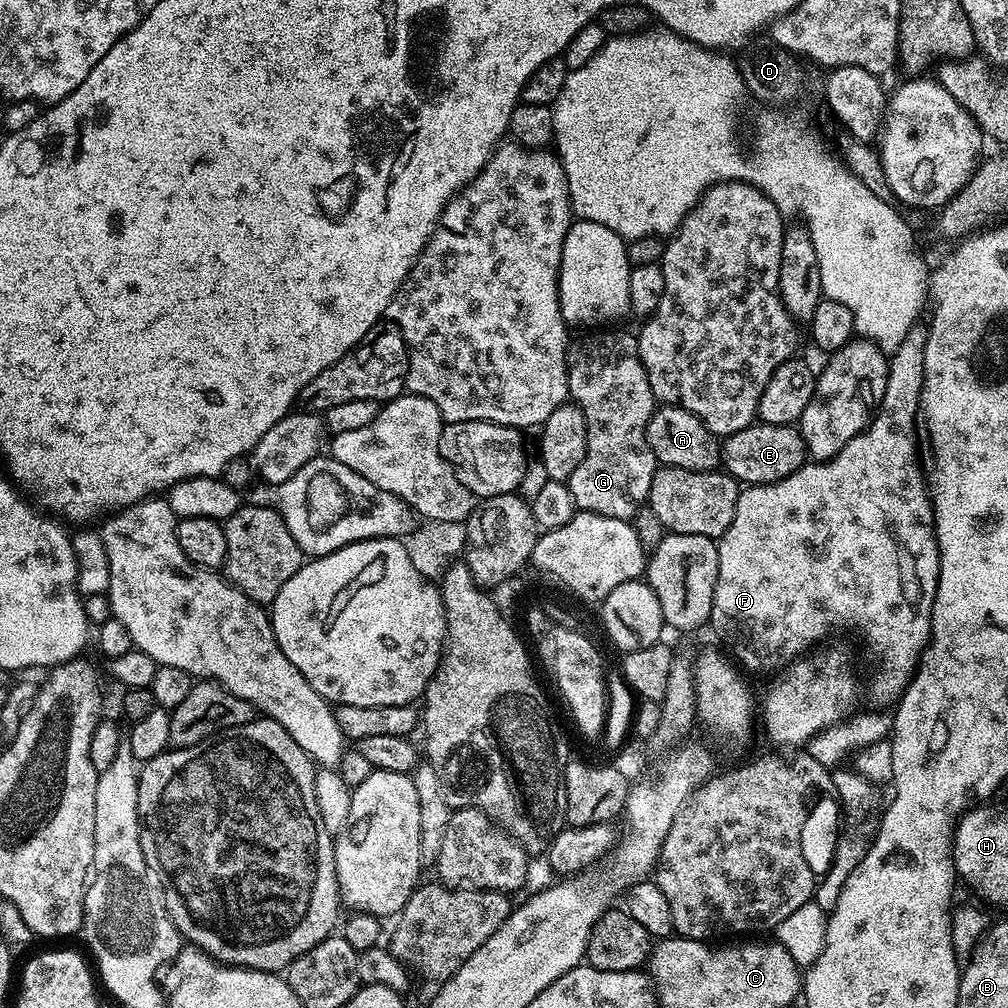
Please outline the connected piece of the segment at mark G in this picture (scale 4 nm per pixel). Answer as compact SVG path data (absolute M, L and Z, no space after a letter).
M592 330L571 341L568 346L568 395L584 411L588 423L586 454L566 481L577 509L581 512L602 514L606 518L631 521L645 507L650 494L650 482L658 467L646 439L646 430L658 401L650 390L646 370L640 361L640 345L637 337L616 330Z

